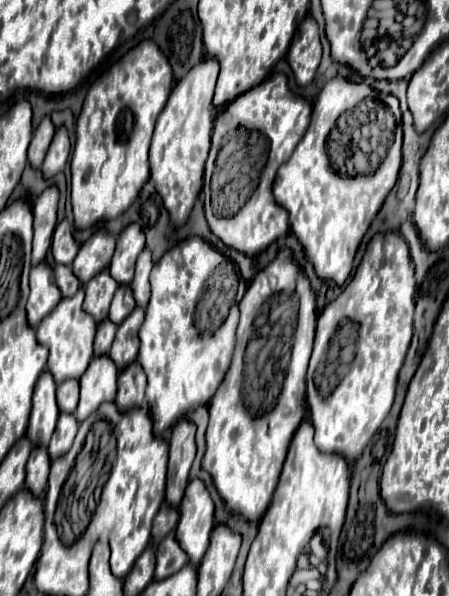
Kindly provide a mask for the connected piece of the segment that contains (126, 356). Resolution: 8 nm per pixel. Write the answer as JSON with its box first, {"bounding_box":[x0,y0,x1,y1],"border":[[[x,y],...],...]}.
{"bounding_box":[108,307,144,371],"border":[[[136,307],[120,325],[114,337],[114,343],[108,351],[110,359],[116,363],[116,367],[122,371],[126,365],[130,365],[130,361],[136,359],[138,355],[138,347],[140,347],[140,339],[138,339],[138,331],[140,325],[144,321],[144,309]]]}

